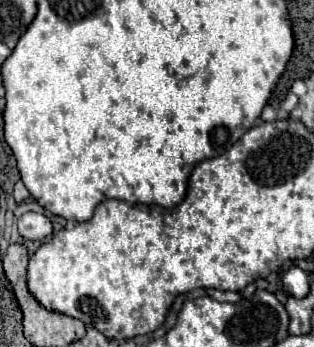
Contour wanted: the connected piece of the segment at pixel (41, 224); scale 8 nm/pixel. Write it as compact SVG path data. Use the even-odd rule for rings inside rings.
M24 213L18 219L18 233L24 239L44 239L52 233L52 223L42 213Z

